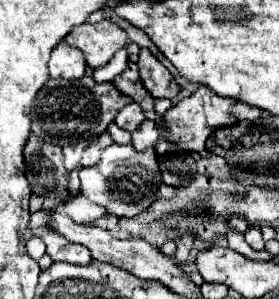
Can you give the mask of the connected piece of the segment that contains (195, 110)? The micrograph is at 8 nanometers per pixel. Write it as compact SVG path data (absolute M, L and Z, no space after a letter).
M200 85L190 97L184 97L180 103L176 103L174 107L170 107L164 113L164 121L166 121L166 127L168 127L168 137L166 139L176 143L184 151L202 151L208 135L214 129L228 127L228 125L236 123L236 117L230 113L230 109L236 103L238 103L238 99L216 95L214 91L210 91L210 87Z

